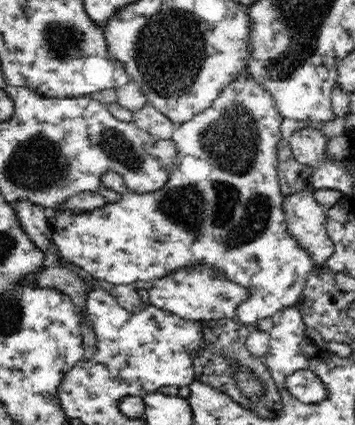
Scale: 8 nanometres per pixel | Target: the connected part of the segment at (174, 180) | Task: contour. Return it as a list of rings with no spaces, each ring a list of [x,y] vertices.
[[[239,75],[239,79],[234,83],[226,85],[219,92],[218,99],[214,101],[210,108],[204,109],[193,119],[186,121],[183,124],[175,125],[171,140],[175,142],[175,147],[178,149],[175,161],[171,170],[171,177],[166,181],[166,184],[157,192],[149,192],[146,194],[135,194],[126,191],[124,181],[115,172],[107,172],[102,177],[103,184],[110,187],[112,190],[121,192],[122,199],[117,203],[107,203],[99,209],[93,211],[85,211],[85,213],[72,213],[62,206],[46,208],[44,213],[48,220],[51,233],[53,234],[53,243],[59,248],[59,252],[63,258],[75,264],[85,271],[91,273],[94,278],[108,281],[112,285],[126,285],[134,283],[134,281],[155,281],[163,279],[175,271],[183,268],[191,268],[192,266],[207,266],[215,271],[220,271],[229,281],[233,281],[249,292],[248,299],[237,306],[235,319],[241,324],[247,324],[254,328],[255,324],[262,319],[275,315],[282,309],[296,306],[303,289],[306,285],[307,274],[317,267],[317,264],[312,261],[308,253],[300,248],[295,240],[288,234],[288,225],[284,219],[283,194],[280,190],[280,181],[278,180],[277,170],[277,143],[281,139],[281,131],[279,126],[283,120],[282,115],[276,108],[274,99],[271,97],[265,88],[260,87],[253,79],[246,79],[243,75]]]

